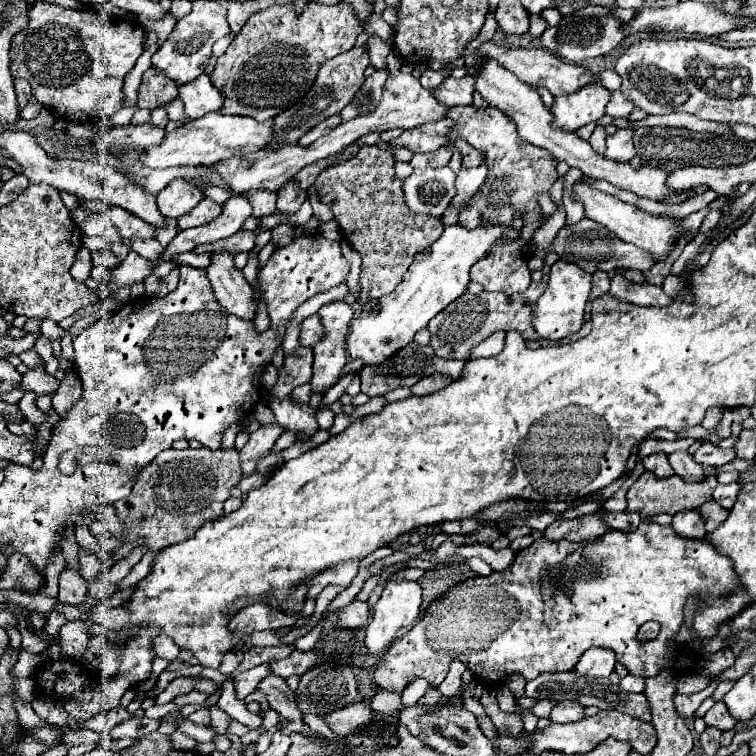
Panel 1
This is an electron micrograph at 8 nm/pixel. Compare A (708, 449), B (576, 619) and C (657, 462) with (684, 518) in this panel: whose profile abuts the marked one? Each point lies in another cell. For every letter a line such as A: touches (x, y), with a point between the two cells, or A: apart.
A: apart
B: touches (683, 537)
C: apart

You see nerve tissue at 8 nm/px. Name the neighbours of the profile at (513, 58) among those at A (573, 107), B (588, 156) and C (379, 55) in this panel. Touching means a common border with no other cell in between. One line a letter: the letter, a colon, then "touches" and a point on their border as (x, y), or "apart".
A: touches (576, 89)
B: touches (507, 70)
C: apart

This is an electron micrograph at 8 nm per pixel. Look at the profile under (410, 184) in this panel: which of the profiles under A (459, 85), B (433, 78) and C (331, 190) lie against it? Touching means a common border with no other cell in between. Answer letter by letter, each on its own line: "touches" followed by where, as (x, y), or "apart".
A: apart
B: apart
C: touches (410, 208)

